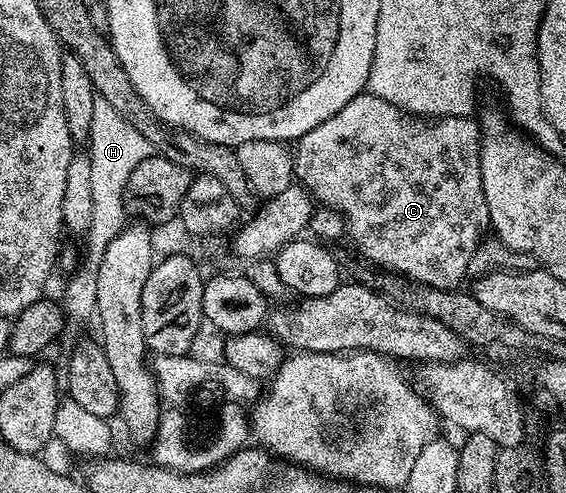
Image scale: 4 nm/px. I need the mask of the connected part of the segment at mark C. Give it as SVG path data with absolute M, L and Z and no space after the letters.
M362 93L357 95L335 117L327 117L315 129L308 131L301 139L296 140L293 151L293 173L296 182L304 187L314 200L322 207L329 207L339 212L345 219L347 239L369 263L382 267L385 271L394 271L397 275L406 275L406 280L423 287L434 287L440 291L451 291L462 286L461 282L469 275L469 262L481 244L489 227L489 210L483 193L483 173L481 172L481 140L483 136L476 118L468 115L446 115L444 117L418 117L408 114L400 107L391 105L379 97Z

